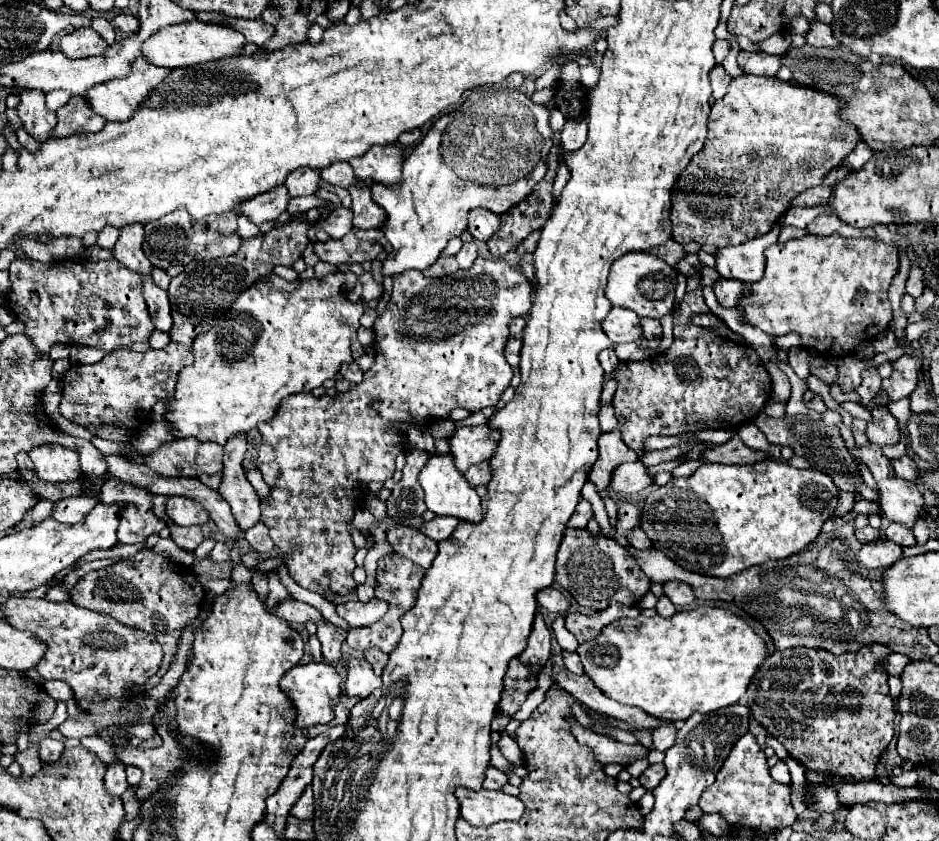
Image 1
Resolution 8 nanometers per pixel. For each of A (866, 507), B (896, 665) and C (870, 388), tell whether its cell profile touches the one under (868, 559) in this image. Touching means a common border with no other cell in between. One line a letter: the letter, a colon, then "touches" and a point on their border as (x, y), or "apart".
A: apart
B: apart
C: apart

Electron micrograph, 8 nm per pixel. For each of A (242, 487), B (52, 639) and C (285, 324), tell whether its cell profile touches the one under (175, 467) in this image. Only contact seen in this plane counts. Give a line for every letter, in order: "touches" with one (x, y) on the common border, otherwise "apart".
A: touches (222, 458)
B: apart
C: touches (199, 440)

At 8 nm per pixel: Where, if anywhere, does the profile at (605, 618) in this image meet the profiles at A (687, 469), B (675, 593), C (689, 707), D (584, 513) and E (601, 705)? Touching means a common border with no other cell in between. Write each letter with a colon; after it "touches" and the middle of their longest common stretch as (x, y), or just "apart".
A: apart
B: apart
C: touches (609, 624)
D: apart
E: apart

